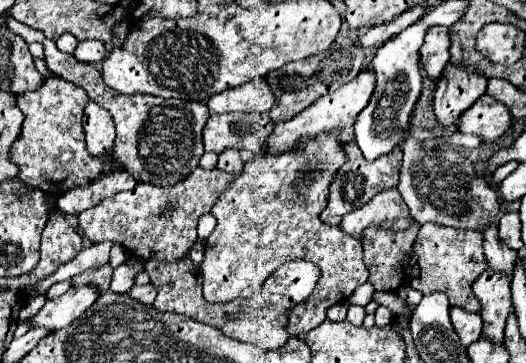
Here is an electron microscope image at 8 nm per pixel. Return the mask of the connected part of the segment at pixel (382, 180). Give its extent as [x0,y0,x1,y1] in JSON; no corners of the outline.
[320,138,402,226]

